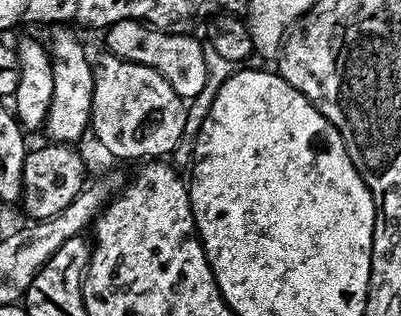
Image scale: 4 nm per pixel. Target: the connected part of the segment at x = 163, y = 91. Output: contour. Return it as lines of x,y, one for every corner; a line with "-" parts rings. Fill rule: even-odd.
105,54
101,61
96,61
93,69
94,94
91,132
97,135
97,140
113,156
121,160
144,161
146,158
165,158
168,152
177,148
181,135
185,132
186,101
167,82
163,74
149,65
139,61
131,61
116,54

